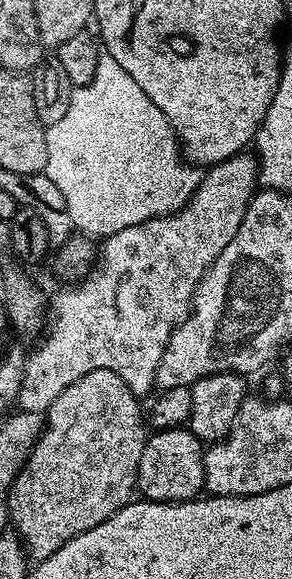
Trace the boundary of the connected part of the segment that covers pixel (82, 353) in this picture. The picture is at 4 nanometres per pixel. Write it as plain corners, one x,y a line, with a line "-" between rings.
238,154
227,158
223,162
212,165
204,173
201,184
195,190
195,194
186,202
177,212
172,212
170,216
156,216
147,222
143,222
139,226
127,226
127,230
119,230
114,236
108,237
104,241
105,244
100,245
99,259
96,261
95,267
80,282
74,283
72,286
65,286
57,297
51,300
51,316
57,319
57,325
53,328
53,333
49,337
46,335
40,341
41,349
37,353
28,357
25,366
25,375
21,378
21,389
17,395
17,404
20,411
29,412
37,411
48,413
49,407
55,402
55,398
59,398
59,394
63,394
63,390
67,390
67,386
71,386
71,382
79,382
79,378
83,378
83,374
87,374
96,368
103,370
111,370
115,374
119,374
119,378
123,378
123,382
127,382
127,386
135,393
138,398
145,398
149,391
154,391
157,382
157,371
159,370
159,362
163,358
163,352
167,346
167,342
171,338
171,334
177,328
178,324
189,315
191,301
193,295
197,292
199,282
205,277
205,271
215,262
215,258
219,258
219,254
223,254
227,242
231,242
231,238
235,238
235,234
239,231
239,222
243,222
243,214
247,214
247,206
253,201
255,193
259,188
259,165
257,157
253,154

